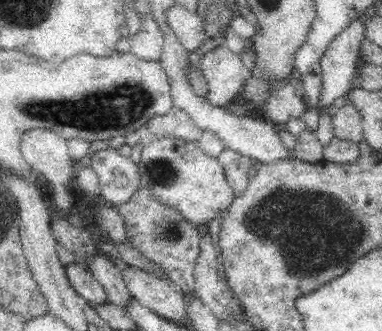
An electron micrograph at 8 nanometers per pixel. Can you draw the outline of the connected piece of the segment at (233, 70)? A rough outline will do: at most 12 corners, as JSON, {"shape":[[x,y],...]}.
{"shape":[[225,44],[205,53],[204,100],[227,107],[252,74]]}

